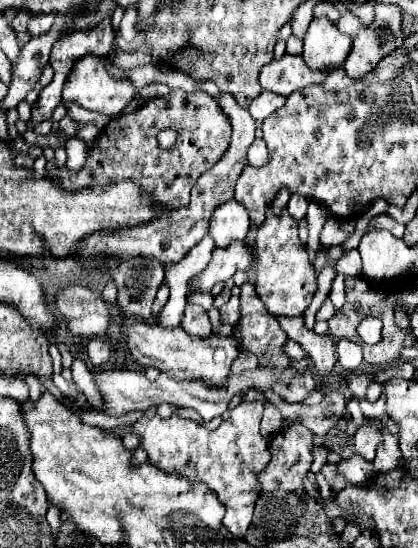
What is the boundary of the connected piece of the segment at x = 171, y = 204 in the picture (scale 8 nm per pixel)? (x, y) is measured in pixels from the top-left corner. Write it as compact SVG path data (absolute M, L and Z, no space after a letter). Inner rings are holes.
M172 89L168 95L150 99L132 113L112 119L94 141L82 171L72 175L72 187L84 189L130 179L140 183L140 189L148 189L158 207L170 211L180 209L188 205L190 189L194 187L196 179L222 157L228 143L230 121L208 93ZM162 127L174 127L178 131L178 141L172 151L162 151L156 143L156 133Z

